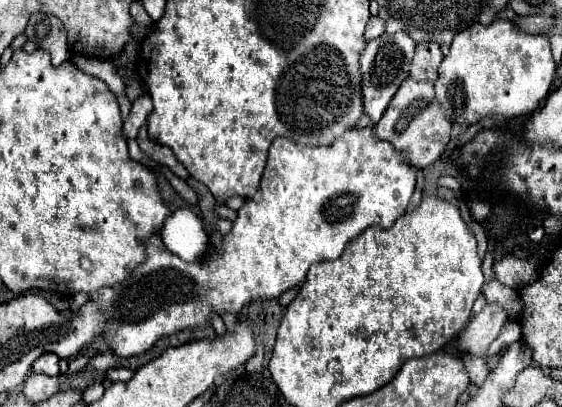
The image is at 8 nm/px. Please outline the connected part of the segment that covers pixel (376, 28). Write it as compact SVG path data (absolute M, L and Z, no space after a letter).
M370 17L368 25L366 25L366 41L376 39L384 33L384 21L380 17Z

